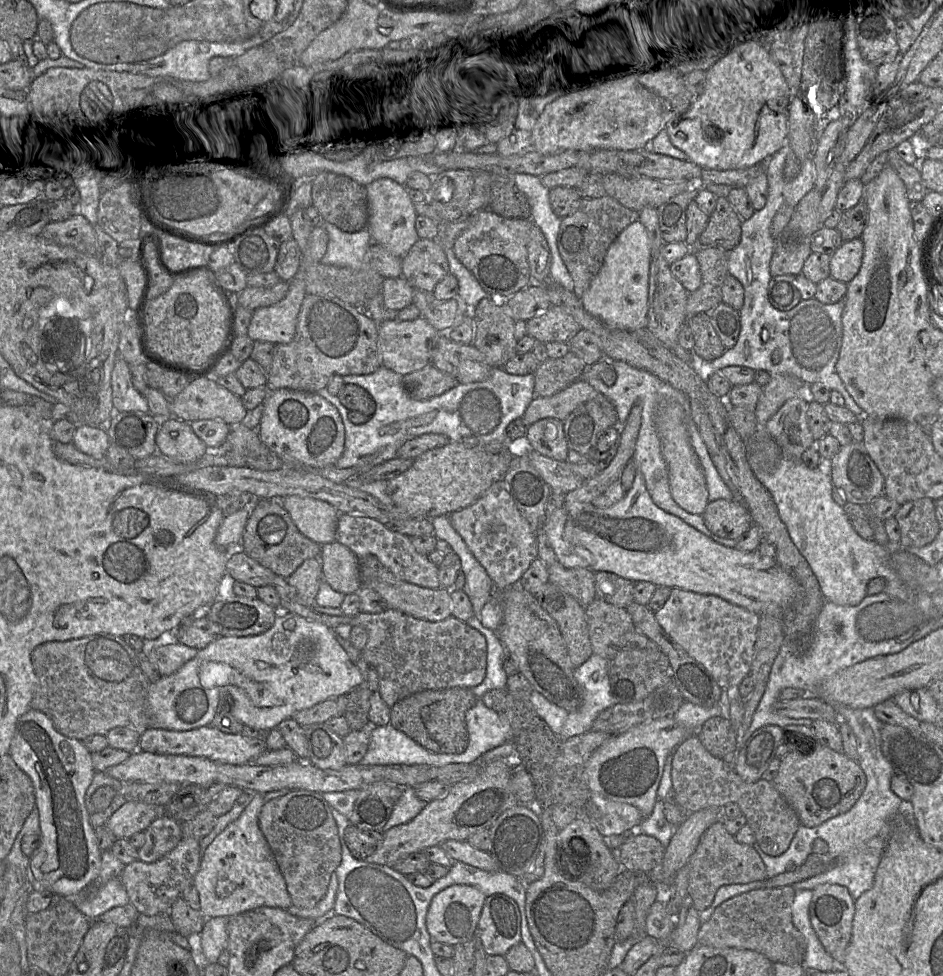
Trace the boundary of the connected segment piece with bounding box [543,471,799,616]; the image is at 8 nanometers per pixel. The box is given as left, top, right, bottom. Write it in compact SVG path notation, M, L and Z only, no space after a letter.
M638 471L632 487L618 503L604 509L592 503L564 503L545 521L543 530L557 561L566 568L584 568L593 573L610 572L634 583L646 581L657 588L678 588L714 595L759 616L782 616L798 597L797 581L775 559L761 556L757 551L742 552L718 544L677 516L657 507L647 492L643 475Z

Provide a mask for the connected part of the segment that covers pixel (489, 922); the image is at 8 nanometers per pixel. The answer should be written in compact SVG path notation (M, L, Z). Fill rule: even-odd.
M504 894L486 897L478 922L478 935L488 956L504 956L512 946L522 942L517 903Z

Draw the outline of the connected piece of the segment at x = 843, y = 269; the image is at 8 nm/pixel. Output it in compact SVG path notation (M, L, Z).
M861 238L844 241L830 256L830 276L848 284L858 274L864 254Z

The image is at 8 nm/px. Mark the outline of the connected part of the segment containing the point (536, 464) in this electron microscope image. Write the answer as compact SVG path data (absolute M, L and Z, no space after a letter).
M528 450L531 465L549 485L551 492L567 494L579 488L584 479L576 475L567 461L556 461Z

